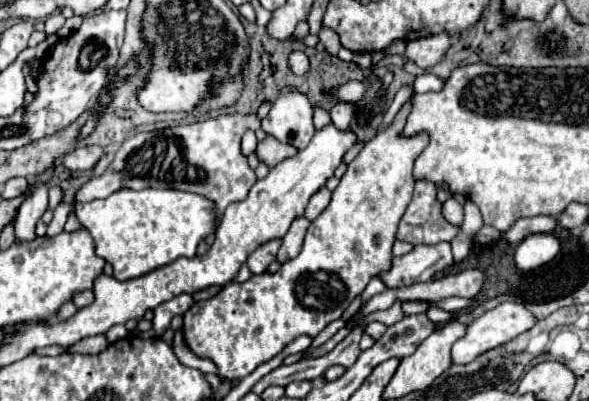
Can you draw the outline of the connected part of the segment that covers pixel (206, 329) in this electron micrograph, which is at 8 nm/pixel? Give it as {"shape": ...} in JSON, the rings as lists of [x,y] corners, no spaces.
{"shape":[[[409,98],[397,112],[395,120],[383,132],[377,132],[377,136],[369,140],[355,156],[355,160],[347,166],[347,172],[343,174],[339,186],[333,192],[331,204],[319,214],[319,218],[311,222],[297,258],[287,260],[275,274],[263,272],[259,276],[251,276],[243,284],[229,282],[221,288],[217,296],[213,296],[211,300],[195,302],[185,312],[183,336],[187,346],[195,356],[213,360],[223,378],[245,378],[259,364],[275,358],[285,348],[285,344],[289,344],[301,334],[315,338],[329,322],[341,318],[353,298],[365,290],[373,276],[379,276],[387,272],[387,268],[391,268],[391,248],[395,242],[397,224],[413,194],[413,162],[427,146],[425,132],[419,132],[415,136],[403,136],[411,104],[413,100]]]}

